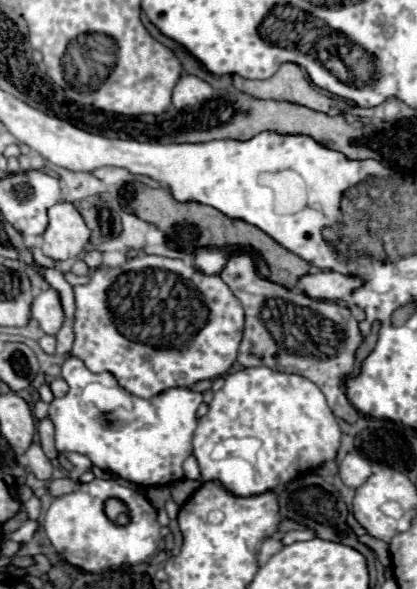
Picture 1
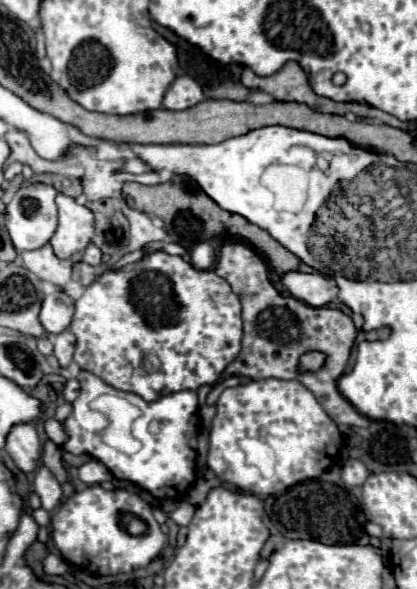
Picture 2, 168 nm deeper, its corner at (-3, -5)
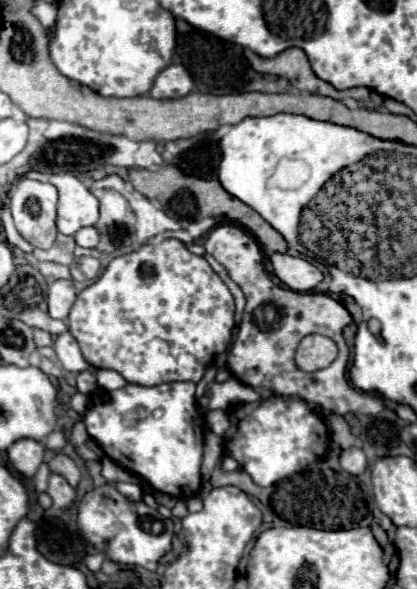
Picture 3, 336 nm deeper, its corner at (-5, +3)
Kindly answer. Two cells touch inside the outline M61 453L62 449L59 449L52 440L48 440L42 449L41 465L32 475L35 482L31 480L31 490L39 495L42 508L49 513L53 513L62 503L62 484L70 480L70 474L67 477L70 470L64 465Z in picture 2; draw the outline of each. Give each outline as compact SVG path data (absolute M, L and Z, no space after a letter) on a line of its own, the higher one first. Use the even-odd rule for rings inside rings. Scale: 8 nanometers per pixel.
M48 440L43 446L40 461L42 465L45 465L46 469L52 472L59 483L63 484L70 480L70 474L67 477L67 472L70 472L70 470L64 465L61 453L62 449L59 449L52 440Z
M42 464L36 469L33 477L35 477L35 482L33 482L33 479L31 480L31 490L41 498L42 508L53 513L63 501L62 484Z

